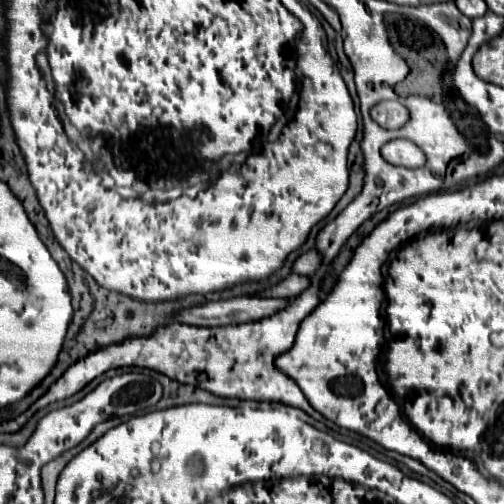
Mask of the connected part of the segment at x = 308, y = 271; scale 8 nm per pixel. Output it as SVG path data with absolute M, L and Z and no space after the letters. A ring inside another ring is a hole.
M312 249L312 251L308 251L308 253L304 253L304 255L300 255L296 261L294 261L294 265L292 265L292 273L296 273L296 275L312 275L318 267L320 267L320 255Z

